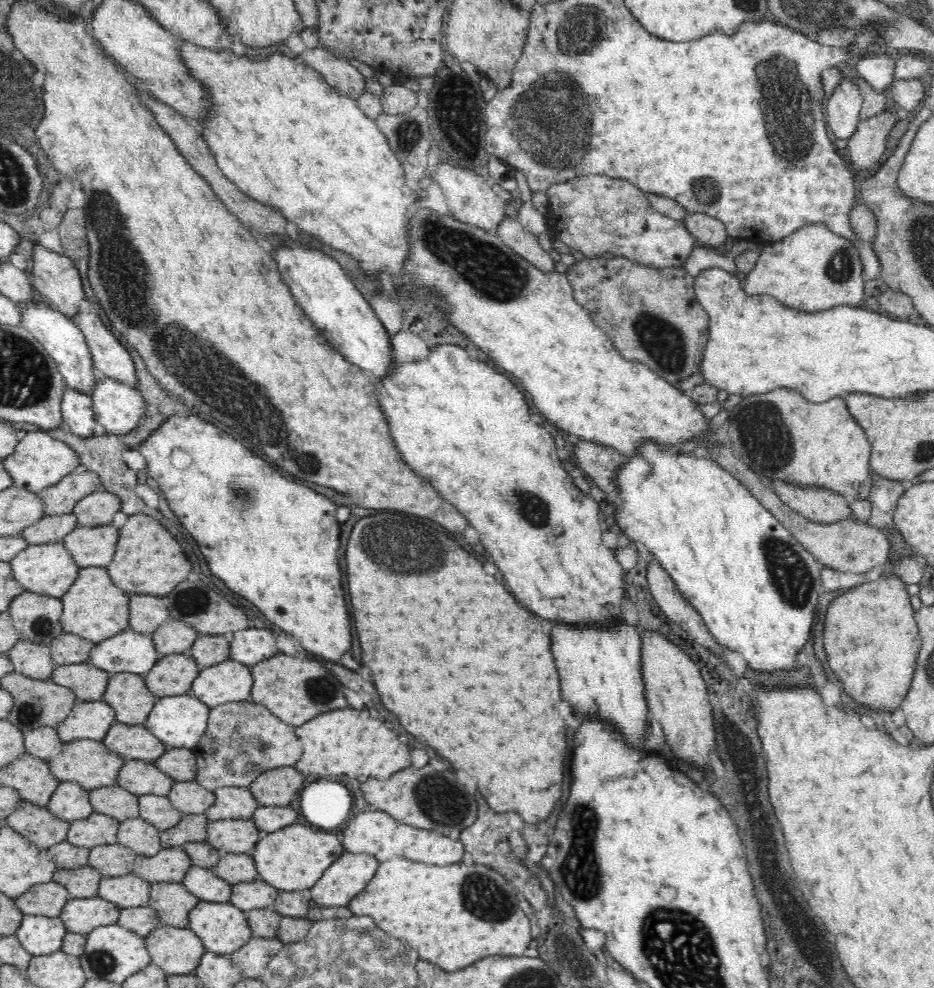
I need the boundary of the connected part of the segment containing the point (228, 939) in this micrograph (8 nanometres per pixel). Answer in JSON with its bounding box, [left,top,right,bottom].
[188,901,254,955]

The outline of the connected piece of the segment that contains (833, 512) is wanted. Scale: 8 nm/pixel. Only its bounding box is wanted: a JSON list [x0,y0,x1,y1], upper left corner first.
[771,480,855,524]

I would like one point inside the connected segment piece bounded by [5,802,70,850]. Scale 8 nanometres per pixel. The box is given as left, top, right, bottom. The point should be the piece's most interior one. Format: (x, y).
(38, 824)

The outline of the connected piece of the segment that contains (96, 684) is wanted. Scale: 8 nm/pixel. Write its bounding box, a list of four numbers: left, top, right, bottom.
[49,662,110,701]

